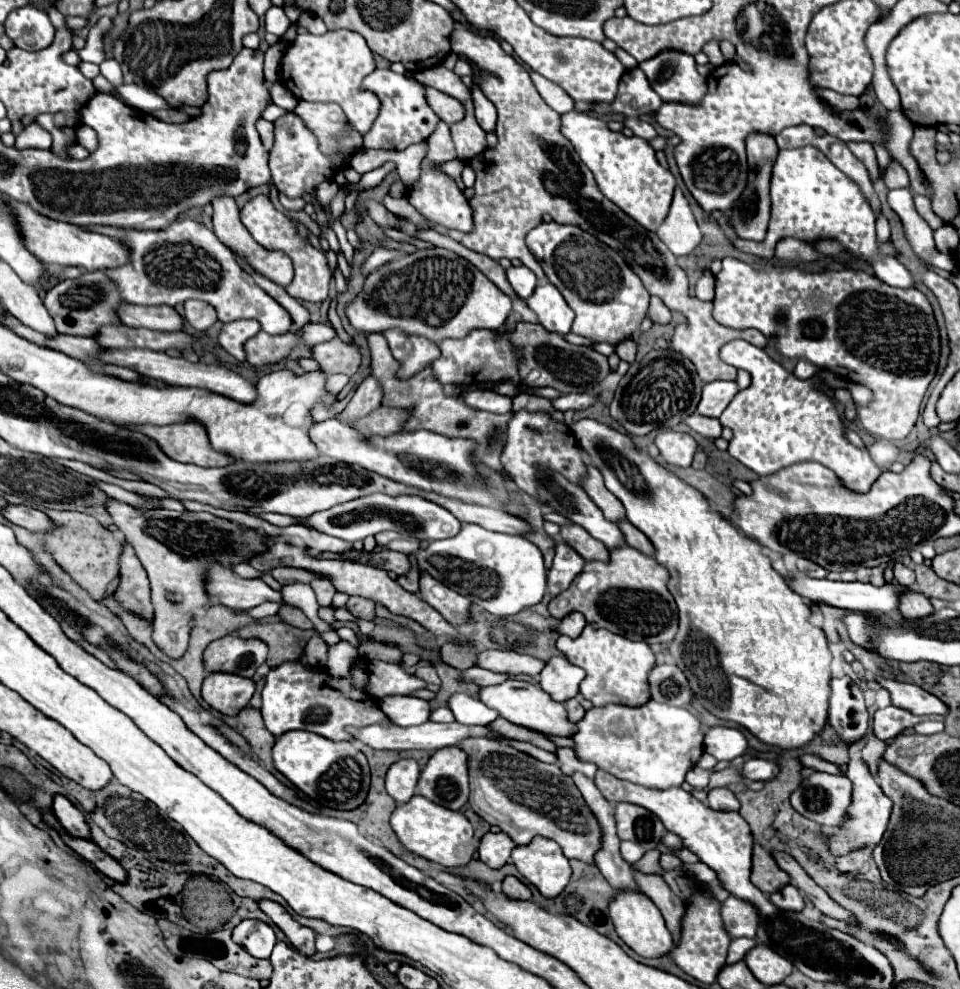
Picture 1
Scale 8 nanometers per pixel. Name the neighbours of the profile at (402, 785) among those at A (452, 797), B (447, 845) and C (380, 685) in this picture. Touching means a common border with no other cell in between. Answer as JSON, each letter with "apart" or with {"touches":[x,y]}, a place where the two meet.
{"A":{"touches":[417,781]},"B":{"touches":[406,800]},"C":"apart"}

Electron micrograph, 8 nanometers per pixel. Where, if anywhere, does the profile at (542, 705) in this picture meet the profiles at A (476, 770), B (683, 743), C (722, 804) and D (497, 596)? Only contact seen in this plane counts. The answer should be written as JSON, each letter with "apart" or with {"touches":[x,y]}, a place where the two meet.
{"A":"apart","B":{"touches":[575,728]},"C":"apart","D":"apart"}

